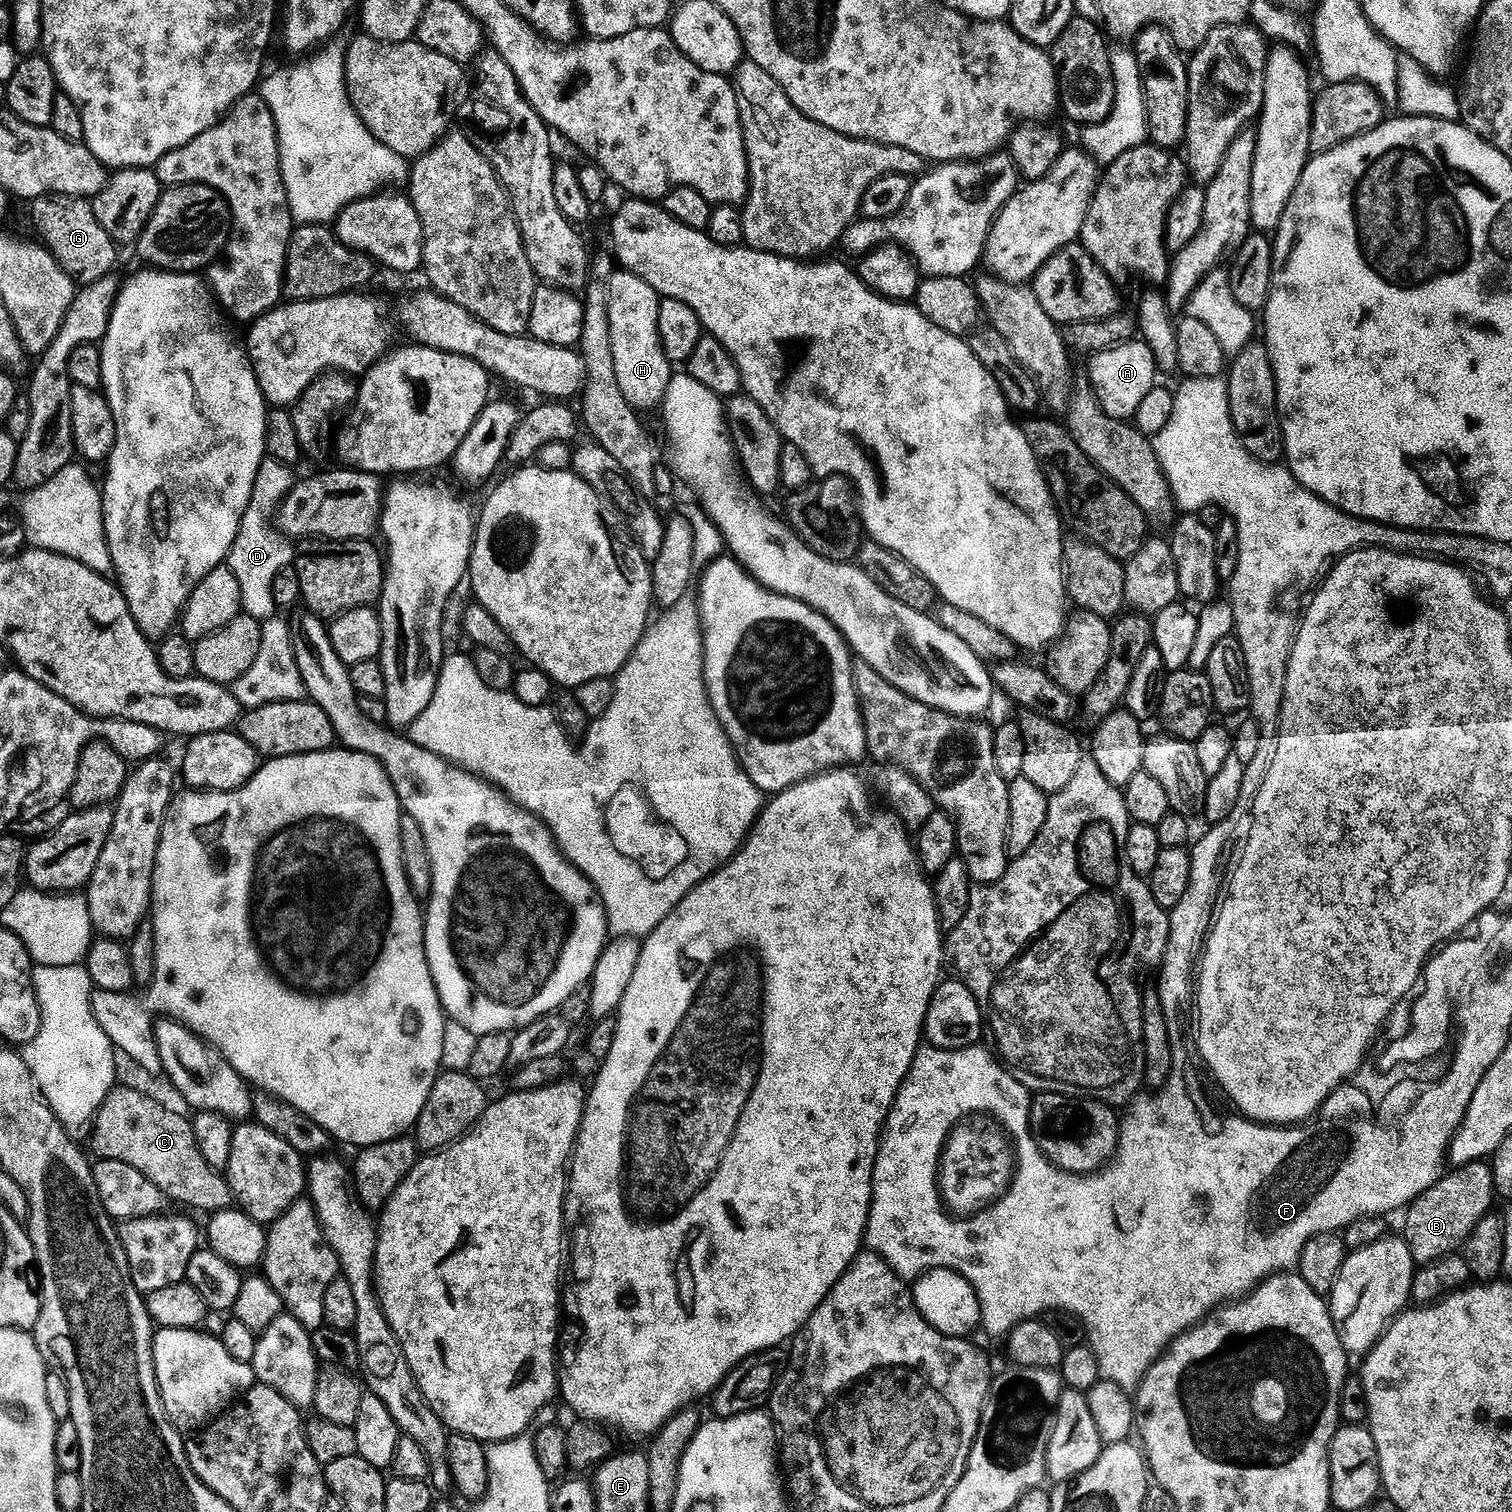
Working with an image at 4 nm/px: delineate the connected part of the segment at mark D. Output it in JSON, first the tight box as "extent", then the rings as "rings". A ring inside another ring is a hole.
{"extent":[226,458,298,622],"rings":[[[271,458],[264,459],[262,466],[258,470],[258,478],[254,482],[252,501],[246,510],[246,514],[242,518],[240,533],[234,542],[234,546],[228,551],[226,567],[234,574],[234,578],[238,578],[238,590],[242,590],[242,602],[240,603],[240,607],[243,615],[253,616],[255,620],[261,622],[273,619],[273,617],[277,615],[278,607],[274,602],[274,580],[284,567],[290,567],[294,564],[298,555],[297,549],[295,547],[292,549],[291,546],[288,545],[291,543],[289,543],[279,531],[274,530],[273,524],[274,517],[277,515],[280,505],[283,504],[285,498],[292,493],[292,485],[294,483],[292,472],[293,469],[289,467],[289,465]]]}

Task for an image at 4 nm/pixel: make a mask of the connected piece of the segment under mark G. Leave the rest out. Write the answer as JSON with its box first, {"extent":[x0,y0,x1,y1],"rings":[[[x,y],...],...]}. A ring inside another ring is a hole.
{"extent":[31,196,118,286],"rings":[[[39,196],[31,201],[32,222],[41,236],[43,247],[51,252],[60,269],[72,277],[77,285],[87,286],[113,275],[116,268],[118,246],[102,230],[102,222],[92,209],[91,199],[82,196]]]}

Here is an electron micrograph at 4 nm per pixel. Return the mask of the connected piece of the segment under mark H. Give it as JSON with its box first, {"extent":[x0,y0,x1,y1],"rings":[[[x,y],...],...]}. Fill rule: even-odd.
{"extent":[608,270,674,410],"rings":[[[616,270],[608,286],[608,314],[612,323],[612,354],[614,374],[625,404],[633,410],[659,409],[668,393],[674,375],[674,365],[666,358],[658,334],[658,310],[661,296],[645,280],[632,272]]]}

